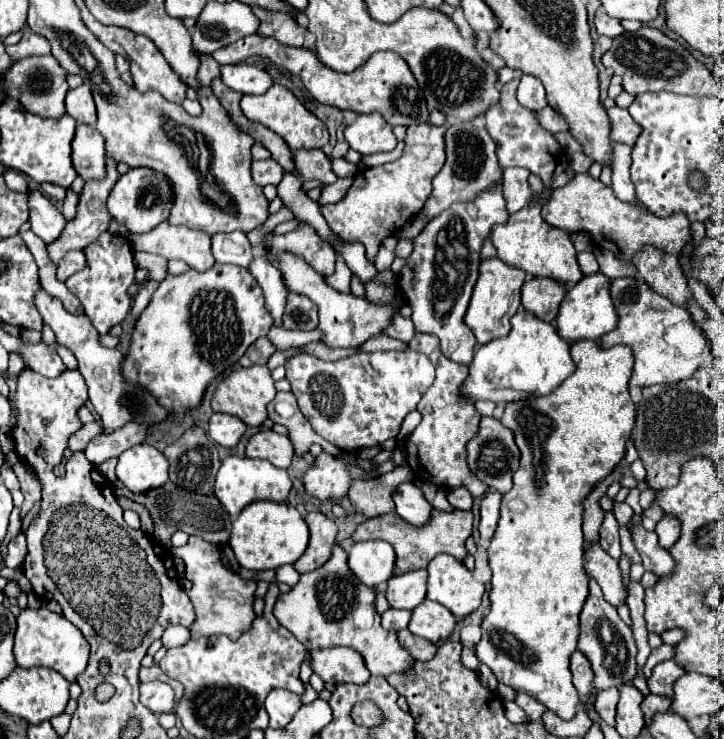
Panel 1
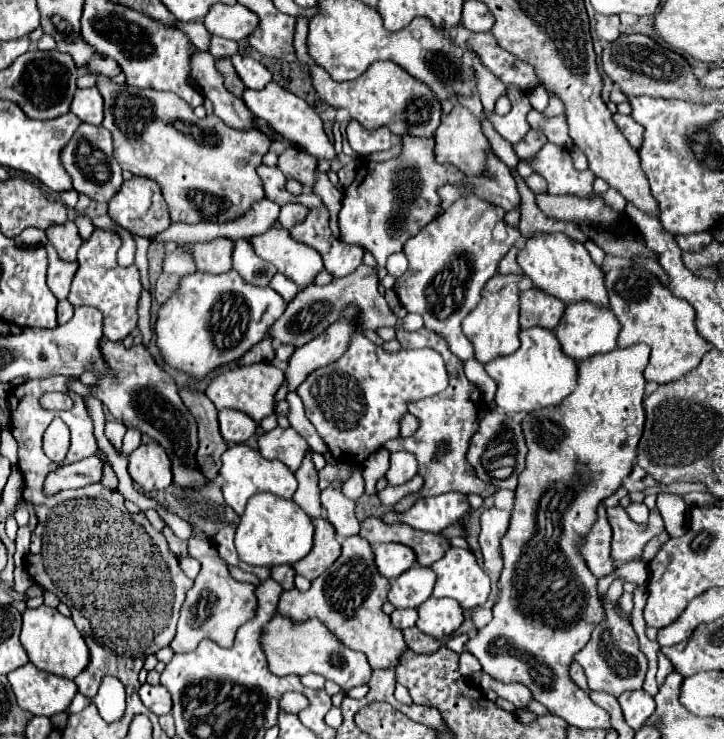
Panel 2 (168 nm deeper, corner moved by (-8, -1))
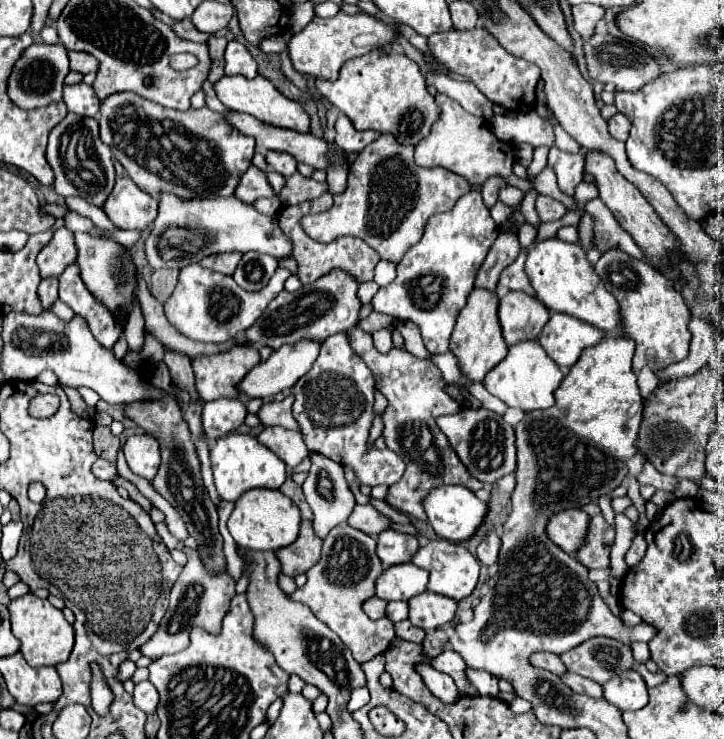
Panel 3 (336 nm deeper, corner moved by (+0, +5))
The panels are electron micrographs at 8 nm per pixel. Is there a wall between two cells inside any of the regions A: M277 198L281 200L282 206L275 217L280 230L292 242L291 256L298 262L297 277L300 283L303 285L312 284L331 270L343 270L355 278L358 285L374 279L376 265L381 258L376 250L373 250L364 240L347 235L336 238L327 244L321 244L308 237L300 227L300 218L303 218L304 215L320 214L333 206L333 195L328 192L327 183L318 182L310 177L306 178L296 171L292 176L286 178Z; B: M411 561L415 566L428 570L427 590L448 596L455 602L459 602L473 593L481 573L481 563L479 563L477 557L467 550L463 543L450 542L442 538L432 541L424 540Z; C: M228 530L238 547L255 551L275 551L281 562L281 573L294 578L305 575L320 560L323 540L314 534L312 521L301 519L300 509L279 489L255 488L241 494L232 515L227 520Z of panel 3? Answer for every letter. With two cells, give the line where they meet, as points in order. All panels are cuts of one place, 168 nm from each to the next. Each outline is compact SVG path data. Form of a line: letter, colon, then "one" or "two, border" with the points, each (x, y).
A: two, border (327, 191), (324, 191), (318, 197), (302, 201), (298, 204), (282, 205)
B: one
C: two, border (301, 519), (297, 536), (291, 544), (275, 551)

